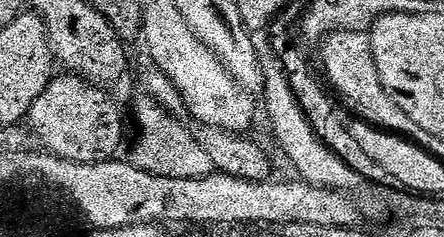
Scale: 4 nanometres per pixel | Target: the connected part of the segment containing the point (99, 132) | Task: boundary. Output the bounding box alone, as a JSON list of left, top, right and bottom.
[27,73,125,163]

